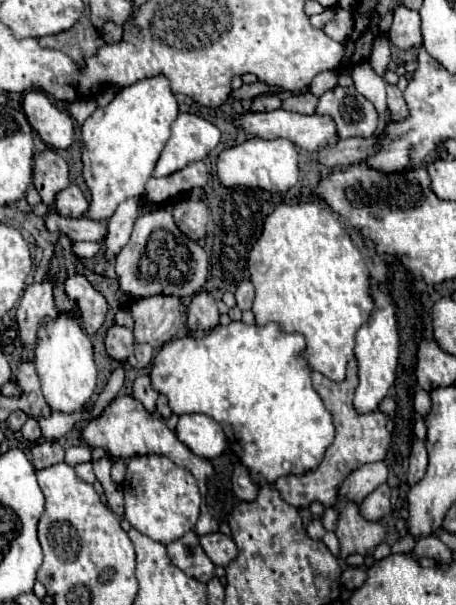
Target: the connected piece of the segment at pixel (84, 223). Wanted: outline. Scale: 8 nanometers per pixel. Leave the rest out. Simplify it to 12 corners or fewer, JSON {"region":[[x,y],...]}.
{"region":[[55,211],[47,229],[61,231],[73,241],[103,243],[107,225],[91,219],[67,219]]}

